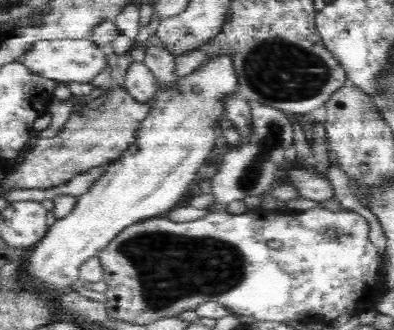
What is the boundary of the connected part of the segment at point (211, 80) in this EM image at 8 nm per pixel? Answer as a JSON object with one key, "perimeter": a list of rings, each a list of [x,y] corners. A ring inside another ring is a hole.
{"perimeter":[[[222,51],[218,56],[207,57],[202,64],[199,64],[195,68],[194,72],[191,72],[190,75],[182,77],[175,81],[170,88],[160,88],[155,97],[153,98],[152,109],[150,113],[142,120],[139,130],[135,135],[135,140],[130,147],[127,147],[122,155],[118,159],[115,159],[103,172],[101,176],[93,184],[91,188],[78,197],[78,203],[72,209],[72,213],[66,215],[62,219],[52,219],[50,223],[49,230],[46,232],[46,235],[34,245],[34,251],[32,254],[29,254],[29,267],[28,270],[31,276],[34,276],[34,279],[38,279],[38,286],[45,287],[48,291],[64,291],[71,287],[72,283],[76,283],[79,277],[79,269],[82,263],[91,257],[96,256],[100,251],[102,251],[116,236],[120,234],[122,230],[126,230],[126,227],[133,225],[133,223],[138,223],[138,221],[146,219],[146,217],[156,217],[160,216],[160,213],[164,211],[169,212],[178,201],[180,197],[185,194],[189,188],[193,188],[197,180],[198,174],[196,171],[200,169],[200,166],[204,163],[204,160],[207,159],[208,153],[214,149],[214,143],[216,143],[216,135],[214,135],[214,129],[218,127],[218,121],[226,119],[226,110],[225,102],[228,101],[233,94],[237,94],[238,91],[238,79],[237,73],[234,70],[233,66],[233,54],[230,51]]]}

